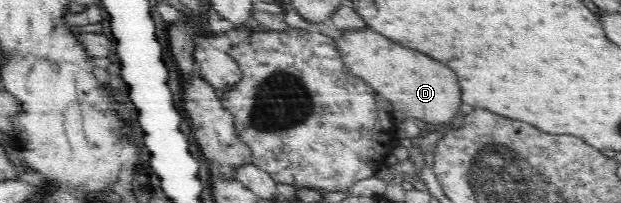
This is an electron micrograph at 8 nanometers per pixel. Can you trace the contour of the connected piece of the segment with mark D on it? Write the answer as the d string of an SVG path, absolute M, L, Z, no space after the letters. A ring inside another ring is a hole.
M371 27L350 28L334 39L343 64L353 76L369 84L377 94L388 99L394 111L400 111L407 119L421 119L430 127L460 120L461 87L453 71L419 51L391 43L387 37Z

